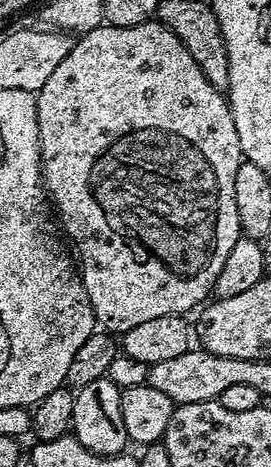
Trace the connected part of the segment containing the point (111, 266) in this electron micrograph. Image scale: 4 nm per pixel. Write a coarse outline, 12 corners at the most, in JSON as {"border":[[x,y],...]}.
{"border":[[156,20],[36,91],[96,325],[213,294],[243,161]]}

